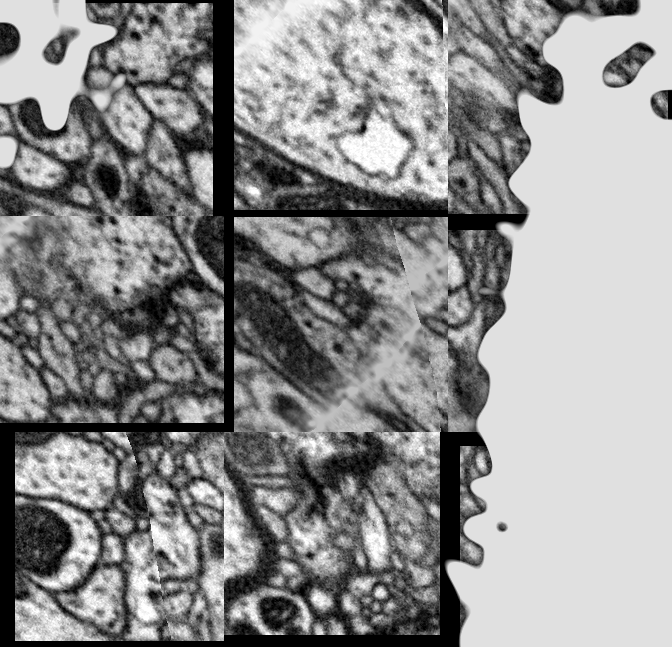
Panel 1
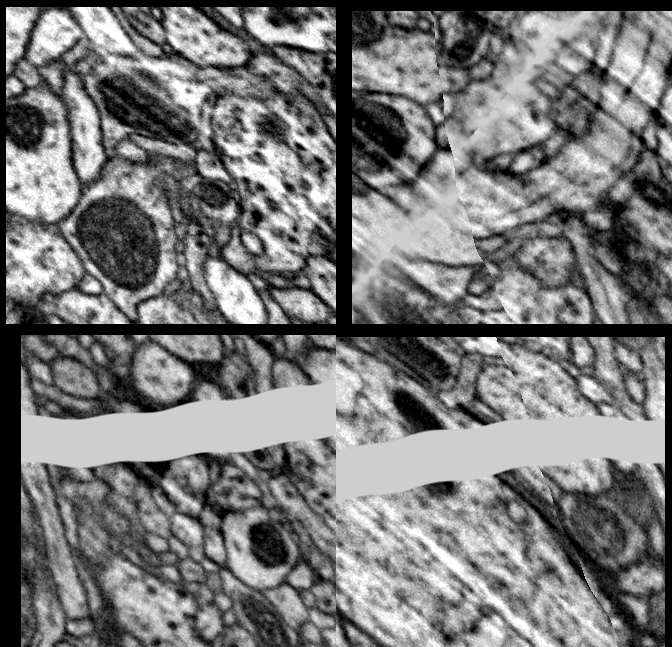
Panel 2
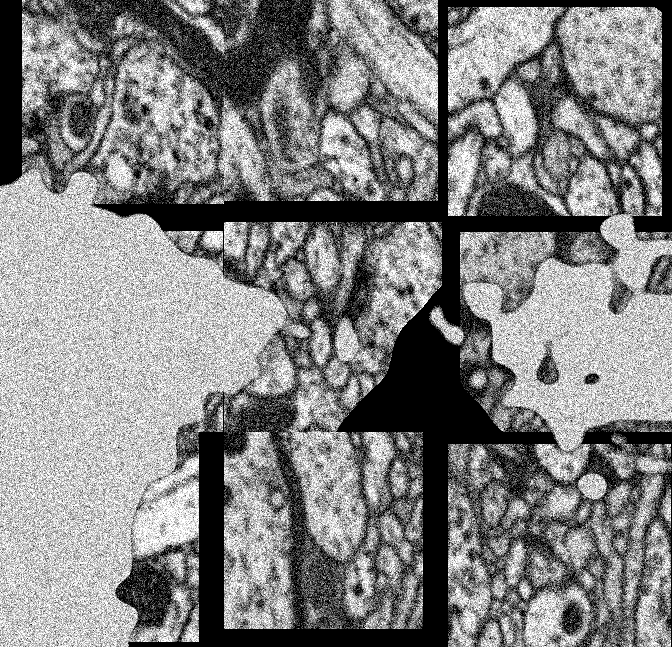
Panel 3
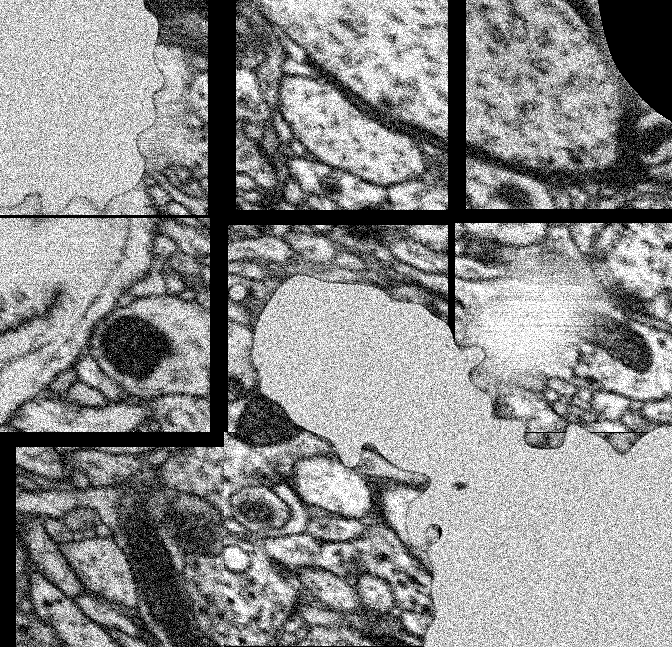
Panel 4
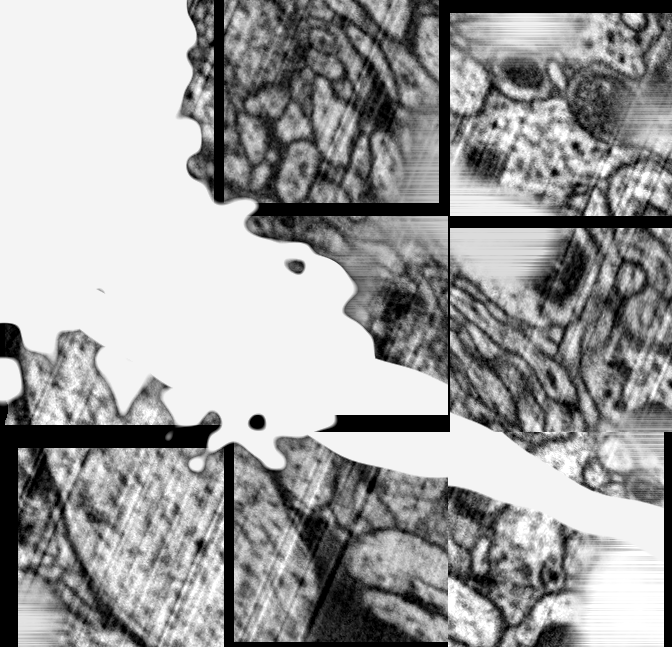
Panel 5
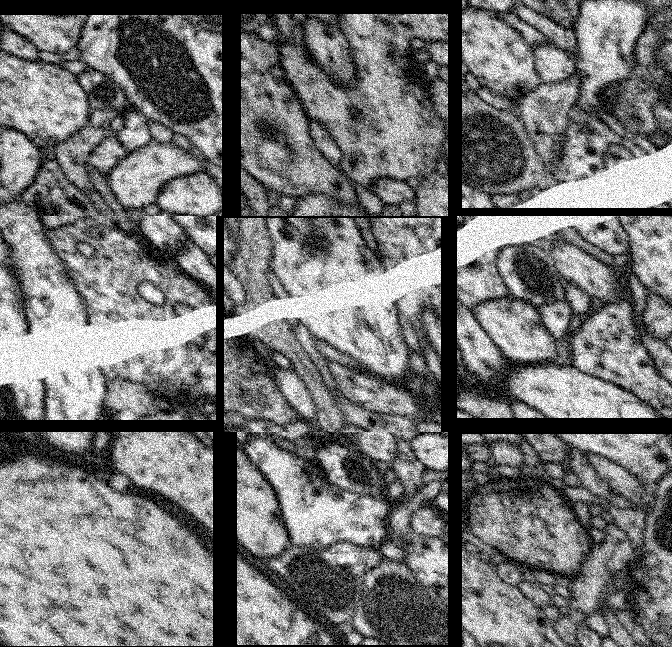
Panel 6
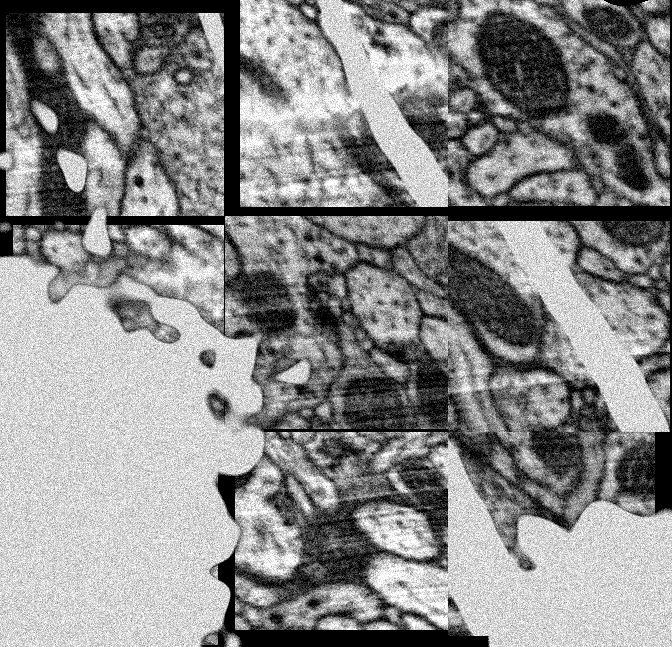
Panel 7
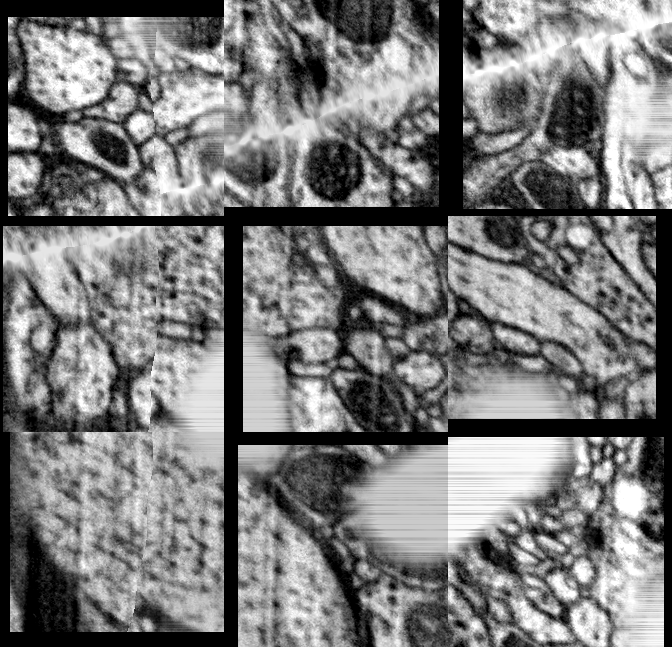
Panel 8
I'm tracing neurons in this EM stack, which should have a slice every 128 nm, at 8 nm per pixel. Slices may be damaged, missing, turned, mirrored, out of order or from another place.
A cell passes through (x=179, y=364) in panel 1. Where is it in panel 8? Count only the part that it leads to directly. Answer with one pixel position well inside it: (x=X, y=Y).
(x=370, y=349)

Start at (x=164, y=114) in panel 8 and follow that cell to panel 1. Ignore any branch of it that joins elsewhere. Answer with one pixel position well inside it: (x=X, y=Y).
(x=101, y=601)

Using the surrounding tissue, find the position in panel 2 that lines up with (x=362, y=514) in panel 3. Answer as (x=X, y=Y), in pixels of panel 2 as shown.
(x=587, y=400)

